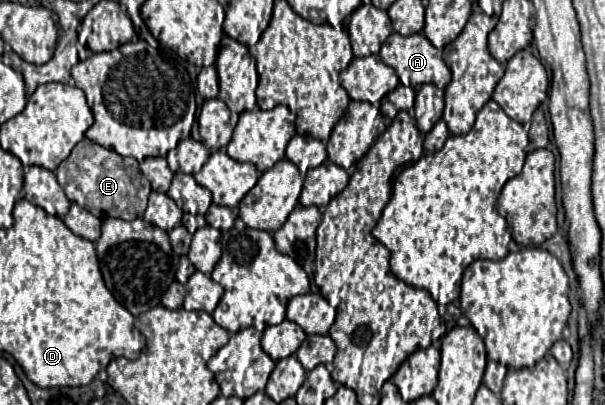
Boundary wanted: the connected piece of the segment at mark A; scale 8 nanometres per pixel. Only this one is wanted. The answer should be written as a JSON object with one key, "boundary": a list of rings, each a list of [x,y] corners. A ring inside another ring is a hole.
{"boundary":[[[391,33],[389,39],[383,43],[383,47],[379,51],[379,57],[383,59],[385,65],[395,69],[400,83],[404,86],[417,87],[417,85],[433,83],[439,89],[443,89],[451,81],[451,71],[445,65],[443,57],[441,57],[441,51],[435,49],[423,33],[415,33],[415,35],[409,35],[409,37],[403,37],[399,33]]]}

